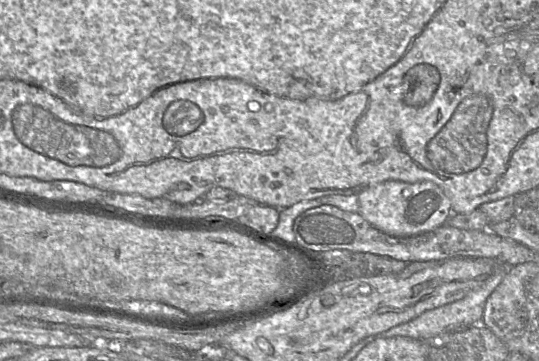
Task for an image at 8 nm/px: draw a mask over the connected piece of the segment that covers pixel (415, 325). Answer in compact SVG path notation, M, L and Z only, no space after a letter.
M497 262L492 275L478 289L470 292L464 298L450 304L425 311L417 318L390 328L389 330L378 334L376 337L391 338L402 336L424 341L436 341L448 333L460 332L466 328L480 324L482 322L486 301L489 295L502 282L504 276L507 274L508 268L509 267L507 265Z

